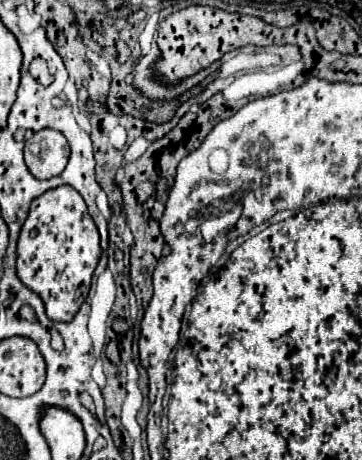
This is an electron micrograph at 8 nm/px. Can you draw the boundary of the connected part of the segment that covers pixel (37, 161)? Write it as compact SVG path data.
M39 130L25 144L25 162L29 172L39 178L59 176L69 160L69 144L67 138L57 130Z

